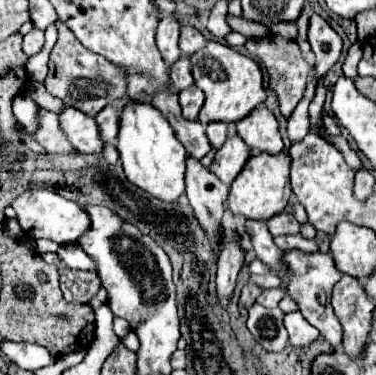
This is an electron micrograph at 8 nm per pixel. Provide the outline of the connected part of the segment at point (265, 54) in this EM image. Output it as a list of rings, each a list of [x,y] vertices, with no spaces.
[[[271,33],[271,35],[259,37],[259,39],[247,39],[245,49],[249,51],[249,55],[251,55],[253,59],[261,61],[261,63],[267,67],[267,71],[269,71],[269,75],[271,75],[269,83],[271,83],[271,87],[275,89],[277,97],[279,97],[281,113],[283,113],[283,117],[289,117],[291,111],[293,111],[293,109],[297,107],[297,103],[301,101],[303,91],[305,91],[305,85],[307,85],[307,81],[309,81],[311,75],[313,75],[313,67],[305,61],[305,57],[303,57],[299,45],[297,45],[295,41],[289,41],[289,39],[281,37],[281,35],[273,35],[273,33]]]

